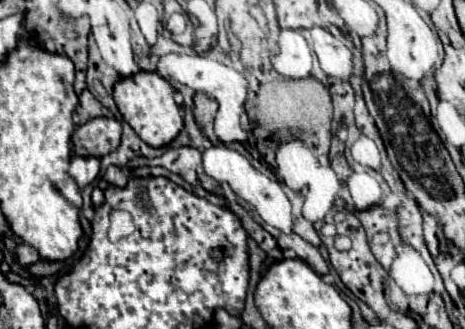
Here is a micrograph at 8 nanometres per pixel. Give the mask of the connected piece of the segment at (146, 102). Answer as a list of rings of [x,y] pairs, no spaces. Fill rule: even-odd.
[[[138,71],[114,85],[114,99],[124,121],[144,139],[150,147],[164,147],[178,137],[184,123],[180,117],[180,107],[174,101],[174,87],[158,73]]]

